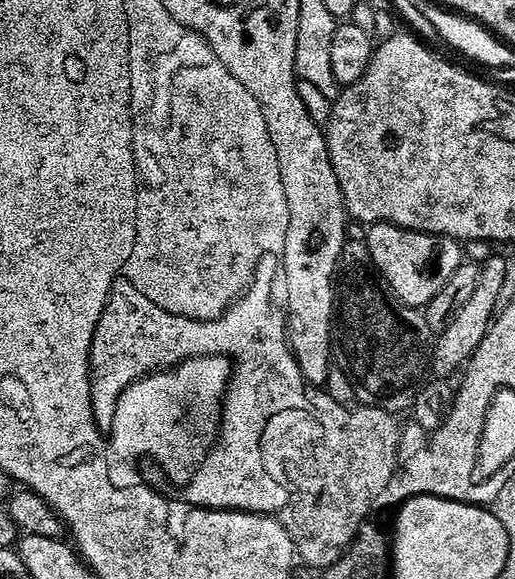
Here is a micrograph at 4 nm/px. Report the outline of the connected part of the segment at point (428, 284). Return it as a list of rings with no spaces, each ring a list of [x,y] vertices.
[[[376,223],[367,231],[366,246],[372,266],[403,303],[417,309],[427,308],[427,303],[434,302],[464,263],[464,251],[460,248],[463,246],[444,235],[407,231],[404,227],[395,227],[393,223]]]

